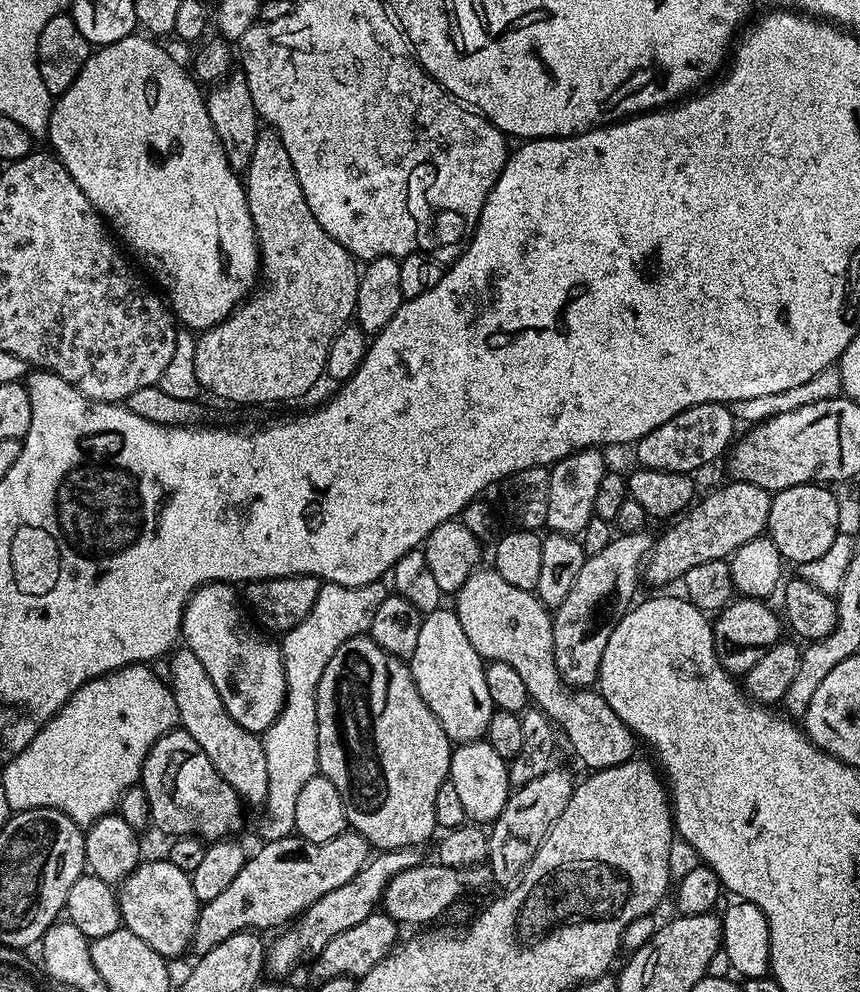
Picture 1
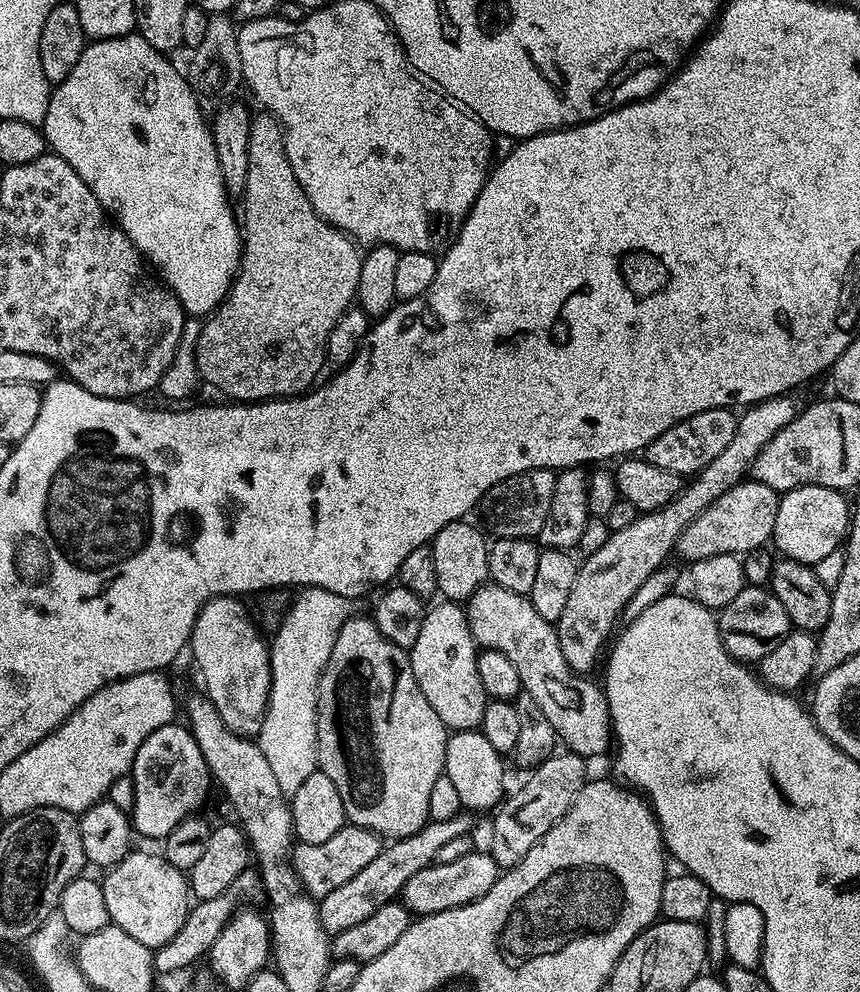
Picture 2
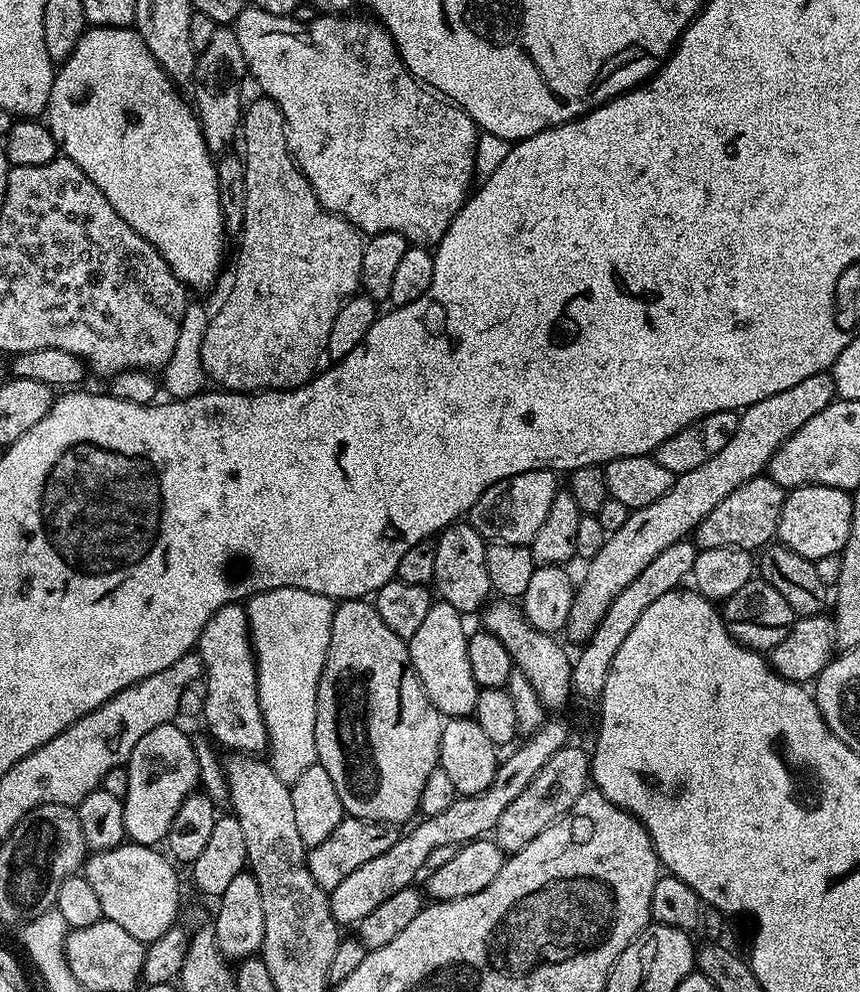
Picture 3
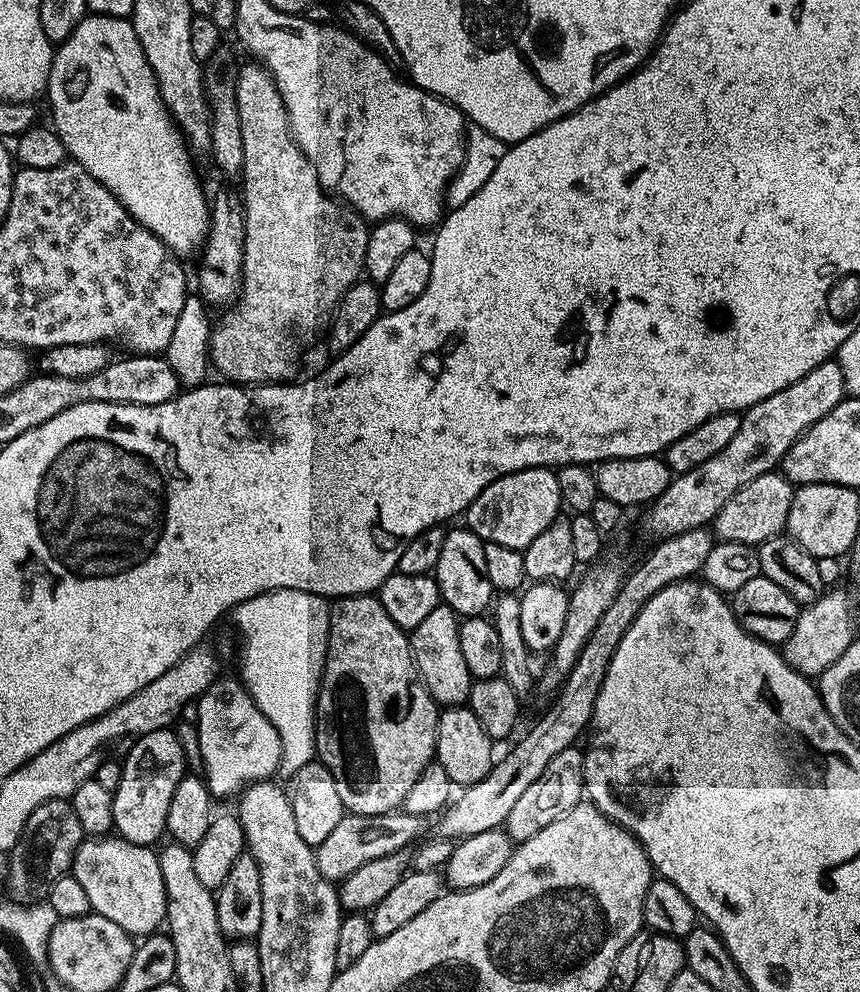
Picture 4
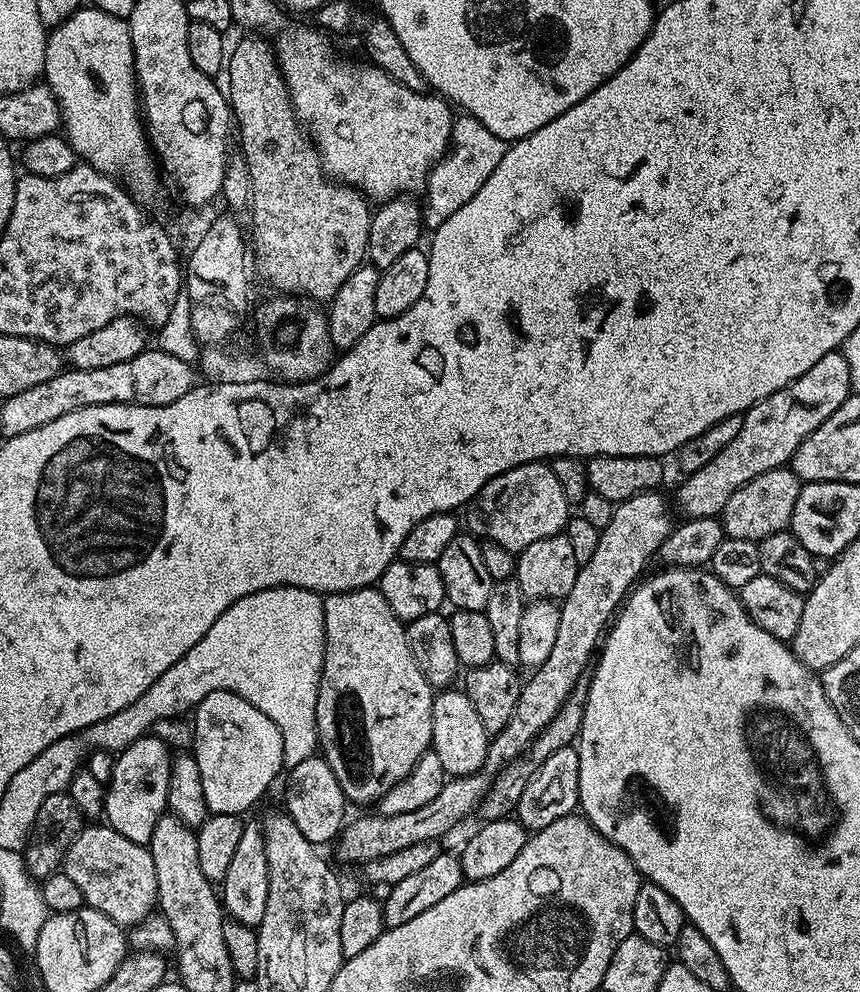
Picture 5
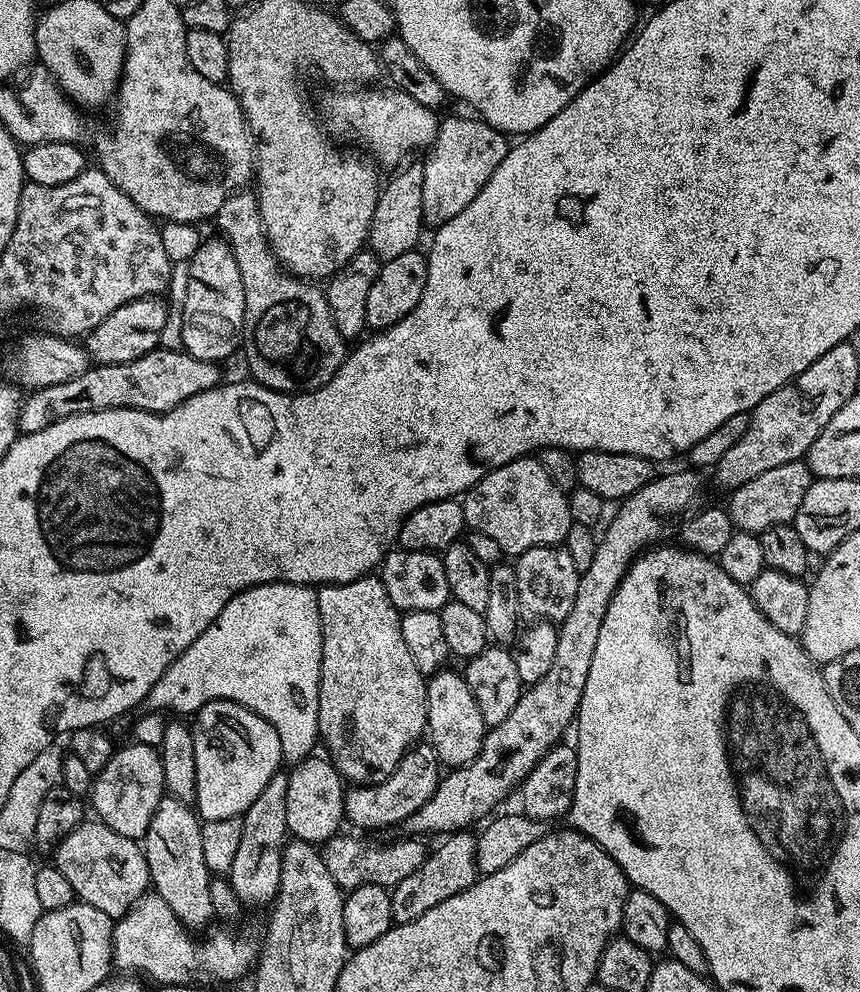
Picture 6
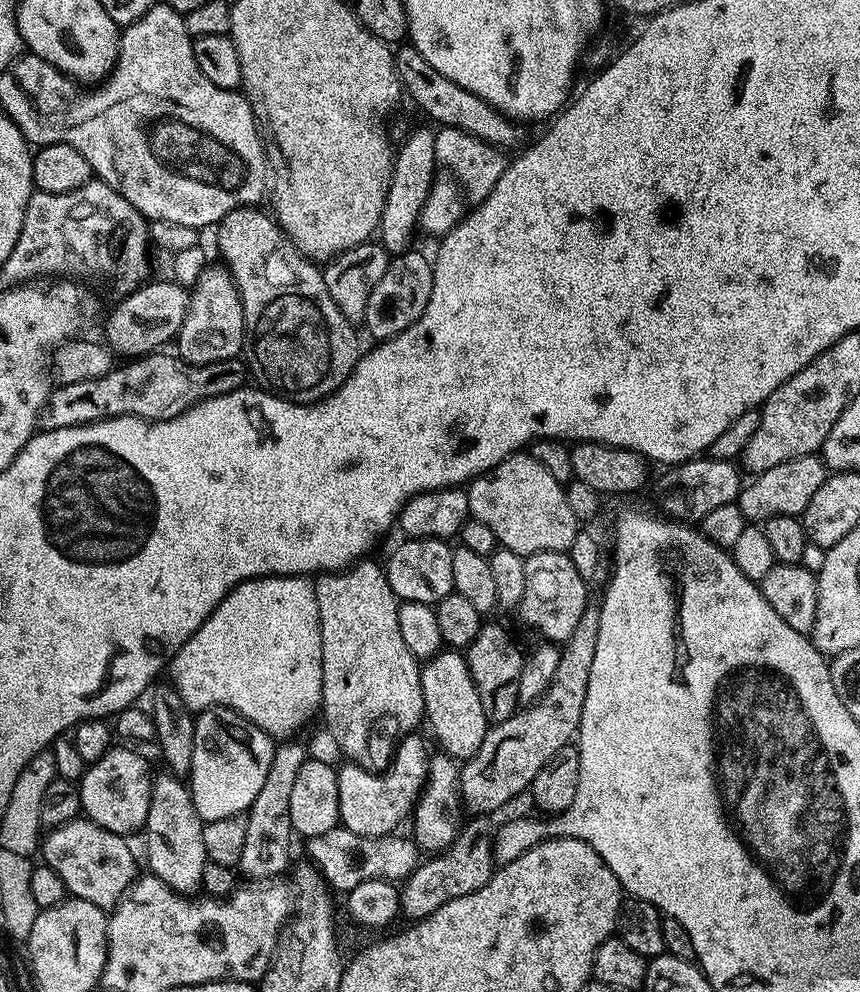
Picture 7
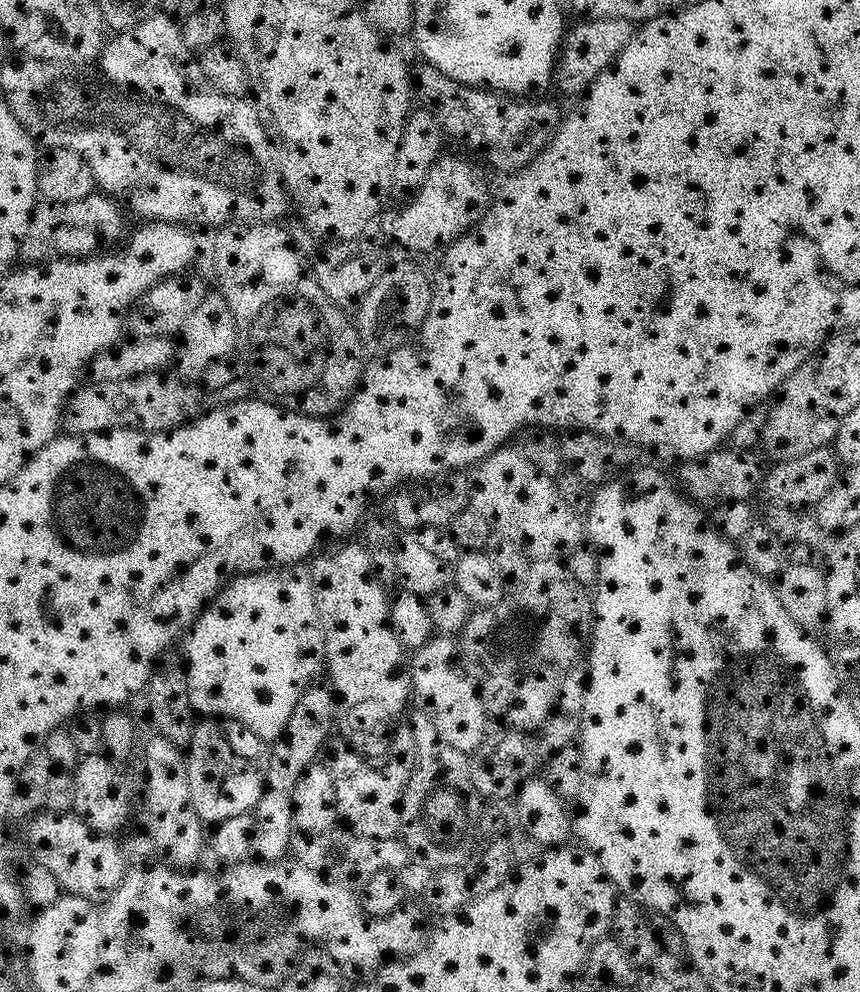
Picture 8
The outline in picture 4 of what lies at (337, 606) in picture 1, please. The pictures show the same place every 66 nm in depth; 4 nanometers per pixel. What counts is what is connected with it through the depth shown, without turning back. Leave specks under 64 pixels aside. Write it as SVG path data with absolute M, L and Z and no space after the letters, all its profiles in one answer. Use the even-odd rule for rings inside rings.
M283 588L237 604L230 616L240 635L238 679L254 698L258 710L278 730L282 742L278 772L284 778L313 763L316 756L316 693L328 653L329 611L325 597Z

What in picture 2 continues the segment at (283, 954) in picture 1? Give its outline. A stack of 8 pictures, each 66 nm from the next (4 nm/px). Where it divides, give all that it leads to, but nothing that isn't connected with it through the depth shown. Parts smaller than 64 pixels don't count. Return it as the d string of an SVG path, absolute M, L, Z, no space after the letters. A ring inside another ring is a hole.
M461 810L454 818L449 820L429 819L412 836L404 836L401 840L392 840L381 847L378 858L373 858L364 869L358 870L350 882L338 886L338 890L330 890L330 894L319 897L320 921L322 926L330 934L350 930L358 922L370 918L374 910L378 910L384 904L391 904L403 893L406 882L410 882L411 876L418 874L426 866L436 863L438 850L446 846L446 842L459 836L467 836L473 830L473 817L467 811Z

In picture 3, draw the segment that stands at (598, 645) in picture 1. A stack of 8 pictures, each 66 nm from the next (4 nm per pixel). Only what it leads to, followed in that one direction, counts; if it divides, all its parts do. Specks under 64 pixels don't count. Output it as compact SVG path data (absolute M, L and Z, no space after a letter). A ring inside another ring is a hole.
M819 372L810 374L810 378L798 382L798 386L790 386L790 390L782 390L782 394L762 398L762 402L754 402L743 409L734 438L730 438L730 442L726 442L725 448L718 450L710 462L702 462L702 466L695 470L679 473L670 490L666 490L658 502L631 509L622 527L608 533L602 550L587 561L584 581L581 584L579 581L576 597L570 606L566 636L576 646L591 639L610 602L614 602L619 592L626 590L626 586L630 586L630 582L634 582L634 578L638 578L638 574L642 574L642 570L646 570L646 566L650 566L666 546L674 546L674 542L691 537L702 518L706 518L722 498L730 498L738 486L761 475L780 445L787 442L807 420L814 418L818 410L831 404L835 396L836 387L831 375Z

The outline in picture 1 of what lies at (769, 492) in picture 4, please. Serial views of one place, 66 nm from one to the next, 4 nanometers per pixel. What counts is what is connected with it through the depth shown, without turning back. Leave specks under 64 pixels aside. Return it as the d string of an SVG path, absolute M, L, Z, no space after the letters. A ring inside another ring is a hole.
M741 480L727 483L714 489L705 500L697 499L687 512L665 527L669 528L660 537L655 537L652 551L642 568L645 581L649 580L652 584L683 581L686 570L693 566L728 560L746 542L765 535L772 496L766 490Z

